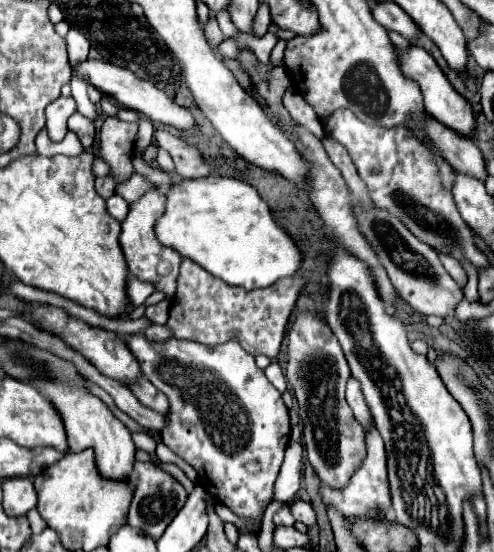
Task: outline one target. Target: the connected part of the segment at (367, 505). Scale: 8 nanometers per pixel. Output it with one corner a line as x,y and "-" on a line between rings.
368,426
364,430
364,442
366,442
366,458
360,462
360,468
356,468
352,480
348,482
348,488
336,492
324,484
320,486
322,500
326,504
334,504
346,516
372,516
374,512
386,512
390,506
390,490
386,478
386,452
384,452
382,436
378,434
376,426

